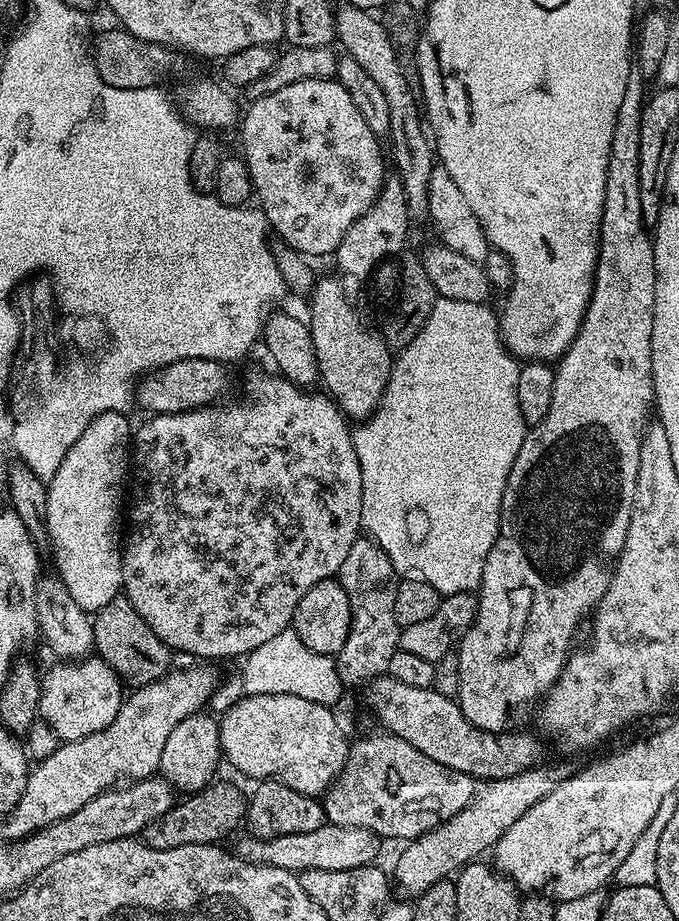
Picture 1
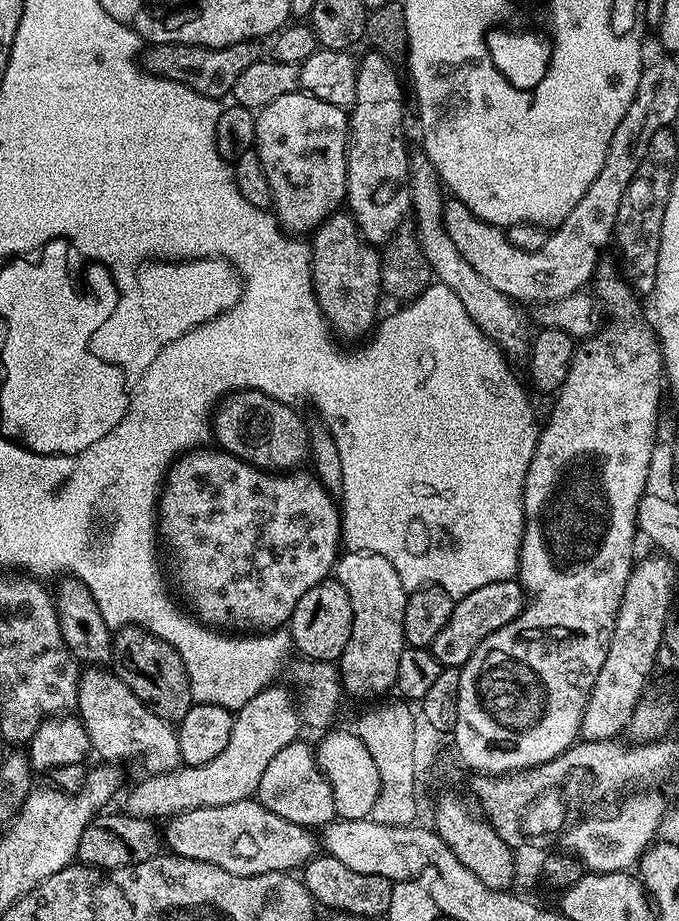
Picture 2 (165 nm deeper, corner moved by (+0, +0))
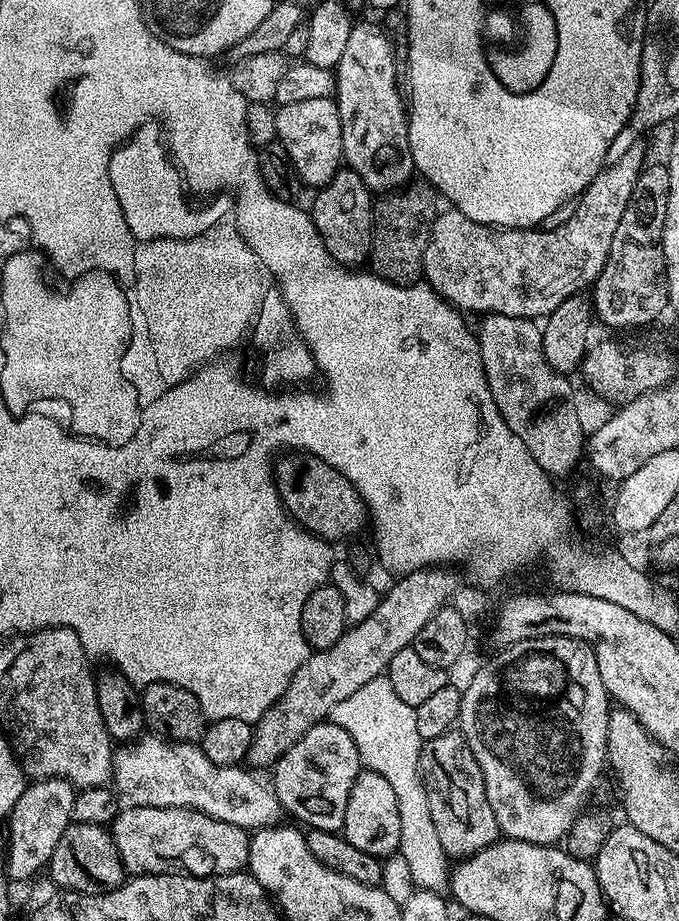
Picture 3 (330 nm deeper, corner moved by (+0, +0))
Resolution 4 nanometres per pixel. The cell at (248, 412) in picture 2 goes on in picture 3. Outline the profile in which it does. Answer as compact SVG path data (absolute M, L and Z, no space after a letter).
M284 454L288 456L284 456L275 461L274 464L274 483L276 485L276 489L280 492L280 502L284 505L289 516L292 517L293 520L296 521L297 524L300 525L301 528L305 528L308 532L312 533L313 536L320 537L321 540L327 540L329 542L335 542L335 540L348 540L351 541L353 538L351 536L356 536L360 531L364 528L364 523L369 523L370 513L368 511L368 506L365 504L364 499L360 497L358 494L358 490L356 487L348 481L343 474L341 474L338 470L334 470L329 464L326 462L322 462L316 456L309 456L307 454Z

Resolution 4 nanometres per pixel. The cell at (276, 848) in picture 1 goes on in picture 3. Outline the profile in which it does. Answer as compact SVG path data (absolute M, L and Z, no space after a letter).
M128 806L117 812L110 831L129 877L172 874L177 870L189 876L229 876L248 863L249 833L193 808Z

